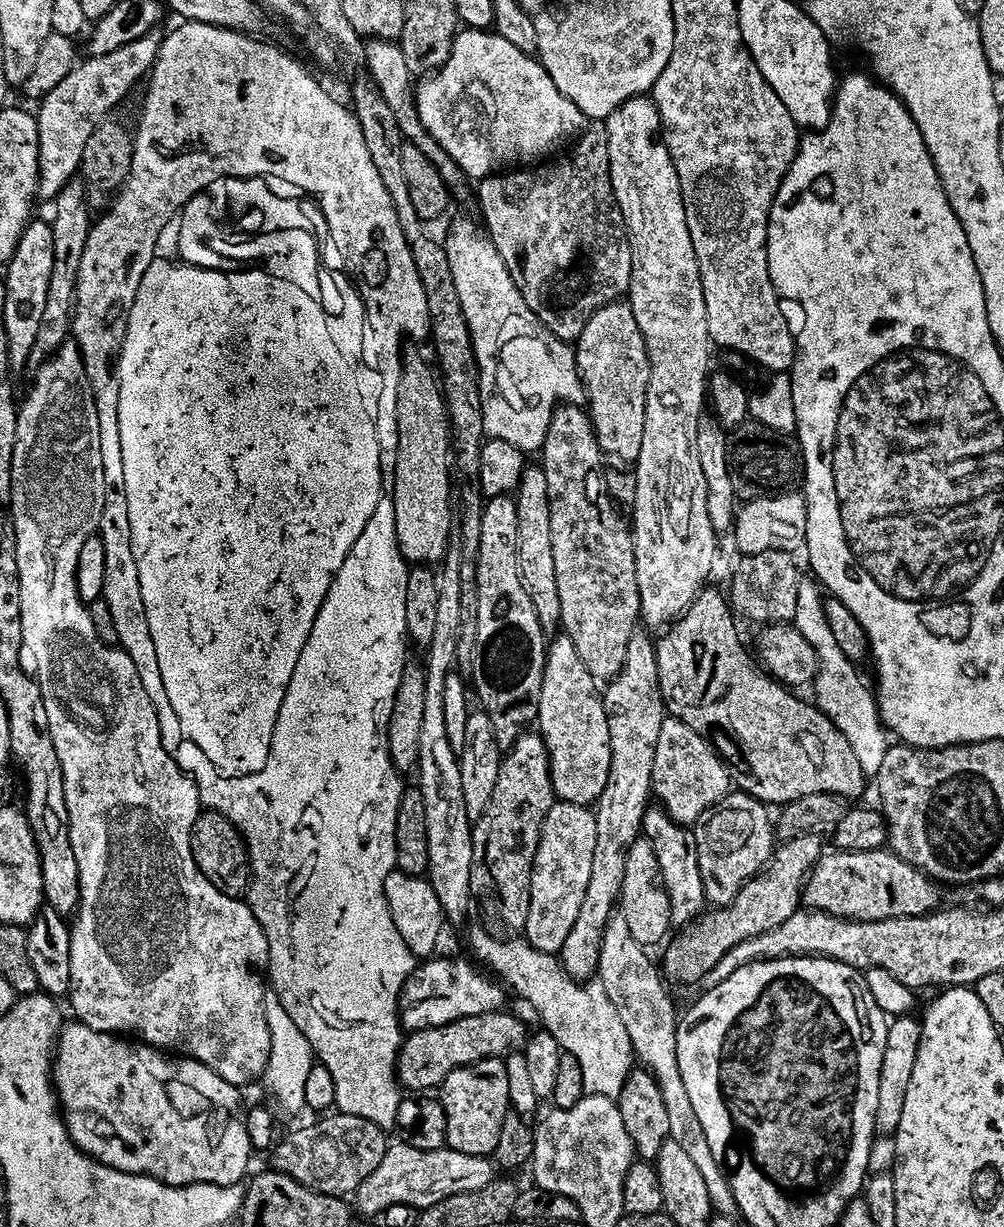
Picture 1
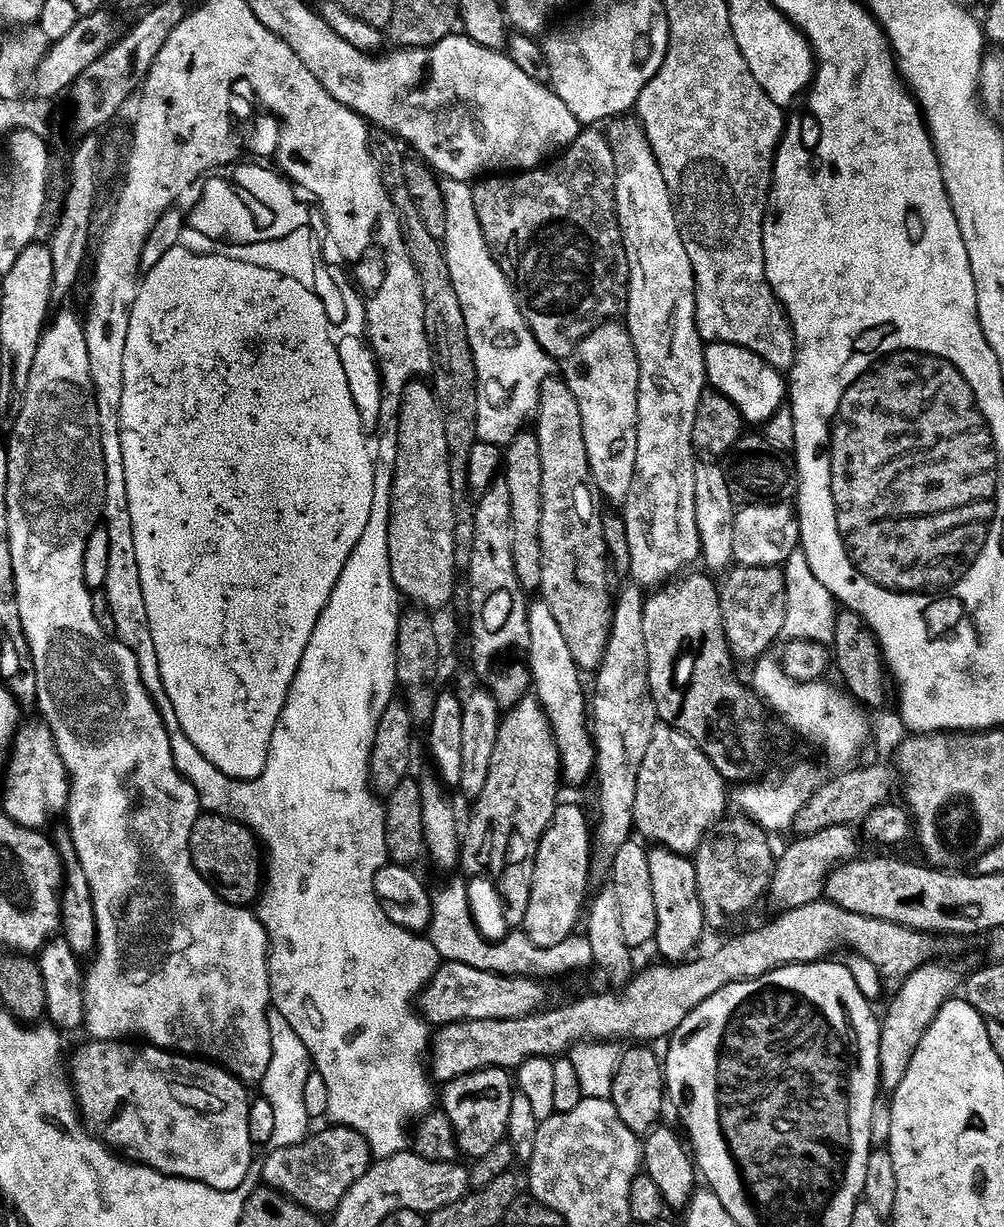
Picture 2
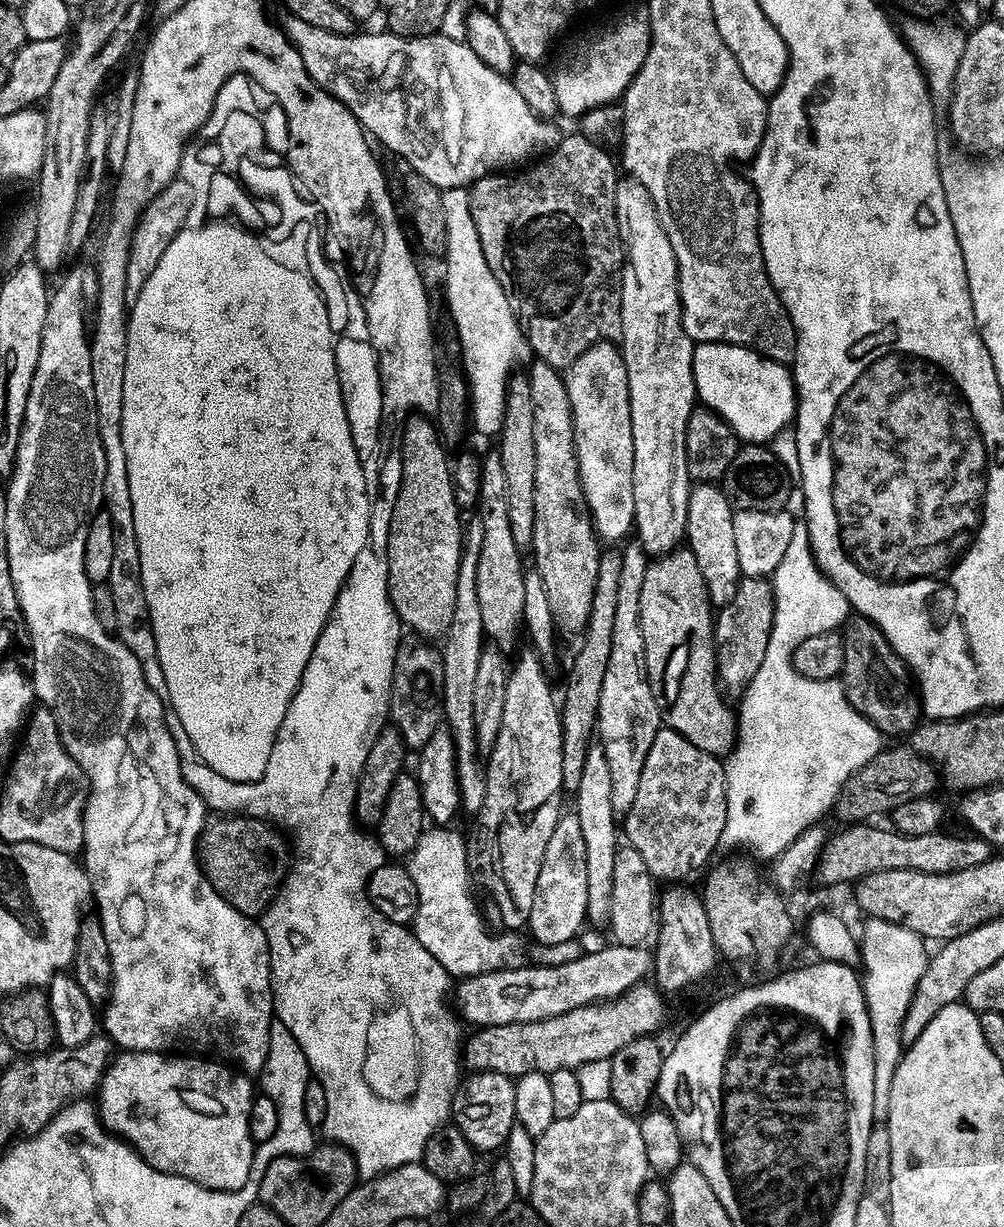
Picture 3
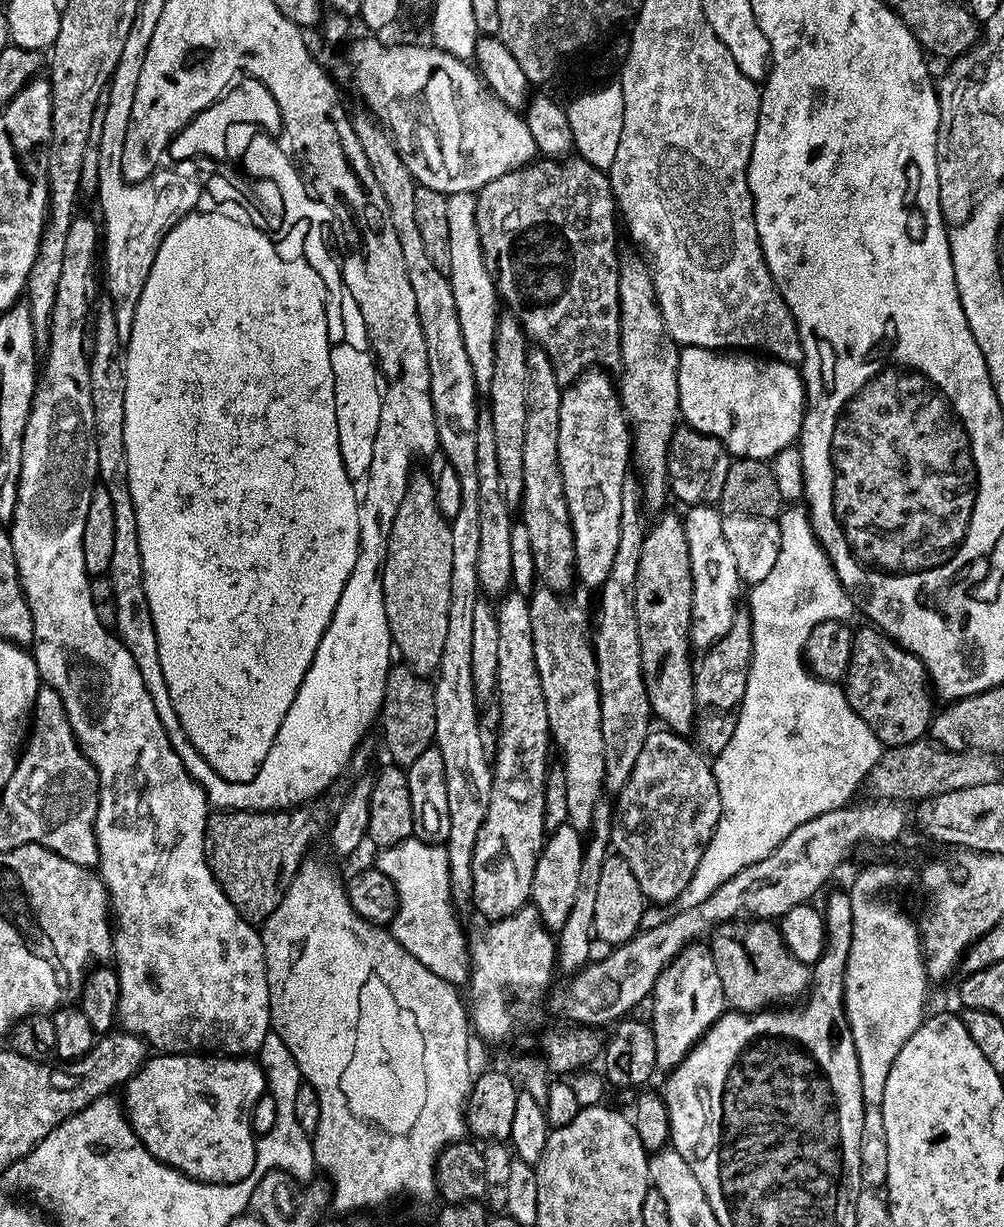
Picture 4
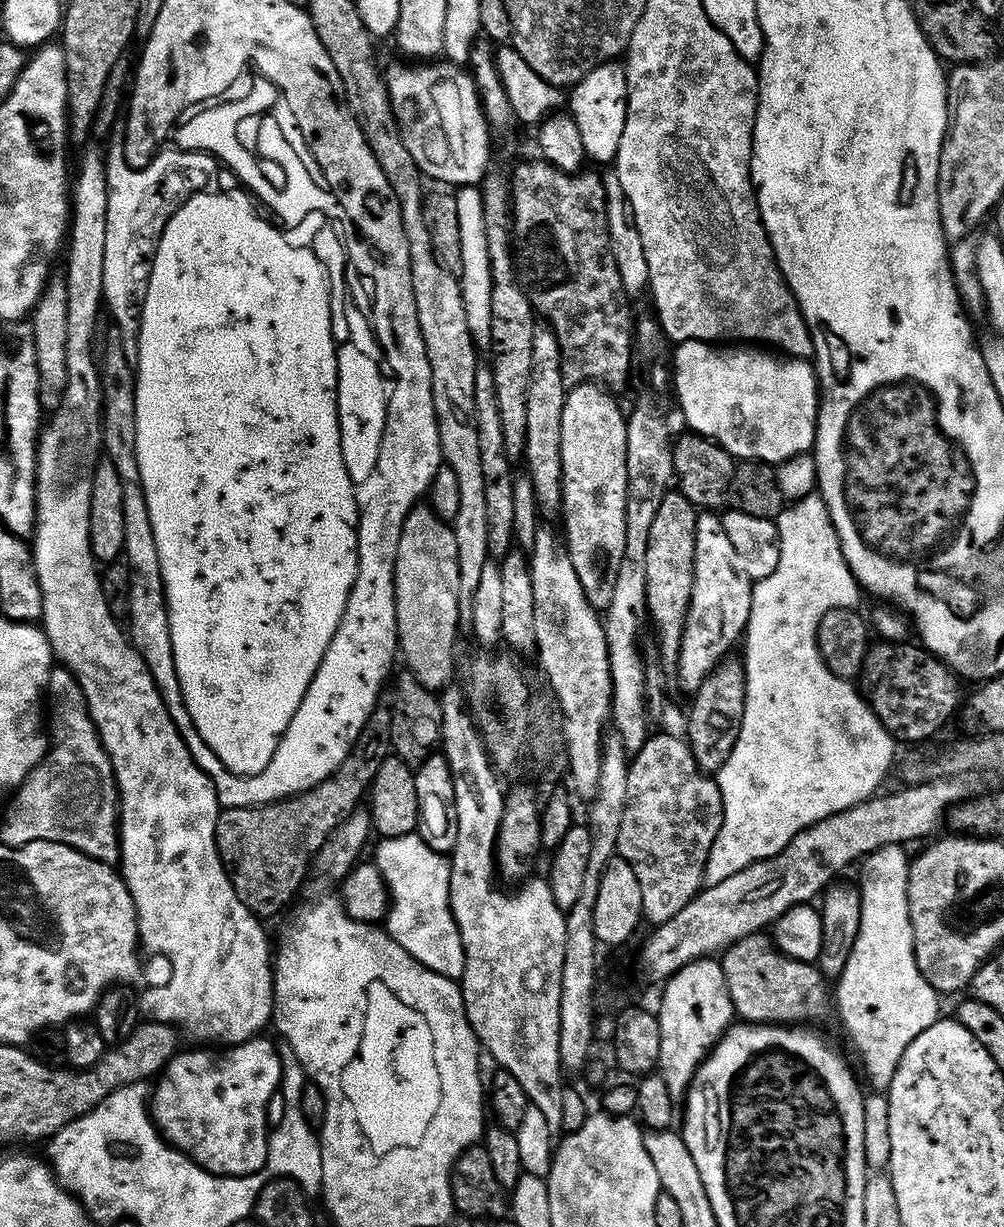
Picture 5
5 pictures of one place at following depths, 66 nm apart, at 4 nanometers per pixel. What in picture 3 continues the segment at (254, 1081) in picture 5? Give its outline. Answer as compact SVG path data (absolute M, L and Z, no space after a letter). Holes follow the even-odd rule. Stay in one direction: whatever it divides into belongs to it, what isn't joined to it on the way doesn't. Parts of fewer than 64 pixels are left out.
M124 1050L108 1065L108 1073L104 1075L104 1081L100 1083L98 1089L100 1120L113 1136L127 1140L152 1168L157 1168L158 1171L171 1176L181 1176L187 1180L193 1180L196 1184L203 1184L205 1188L211 1188L213 1192L237 1192L242 1190L246 1186L246 1182L250 1180L258 1145L252 1139L251 1134L251 1112L258 1097L258 1088L256 1090L255 1086L252 1085L252 1080L251 1075L245 1074L227 1063L217 1062L212 1058L193 1058L188 1054L161 1054L158 1052L130 1052Z

